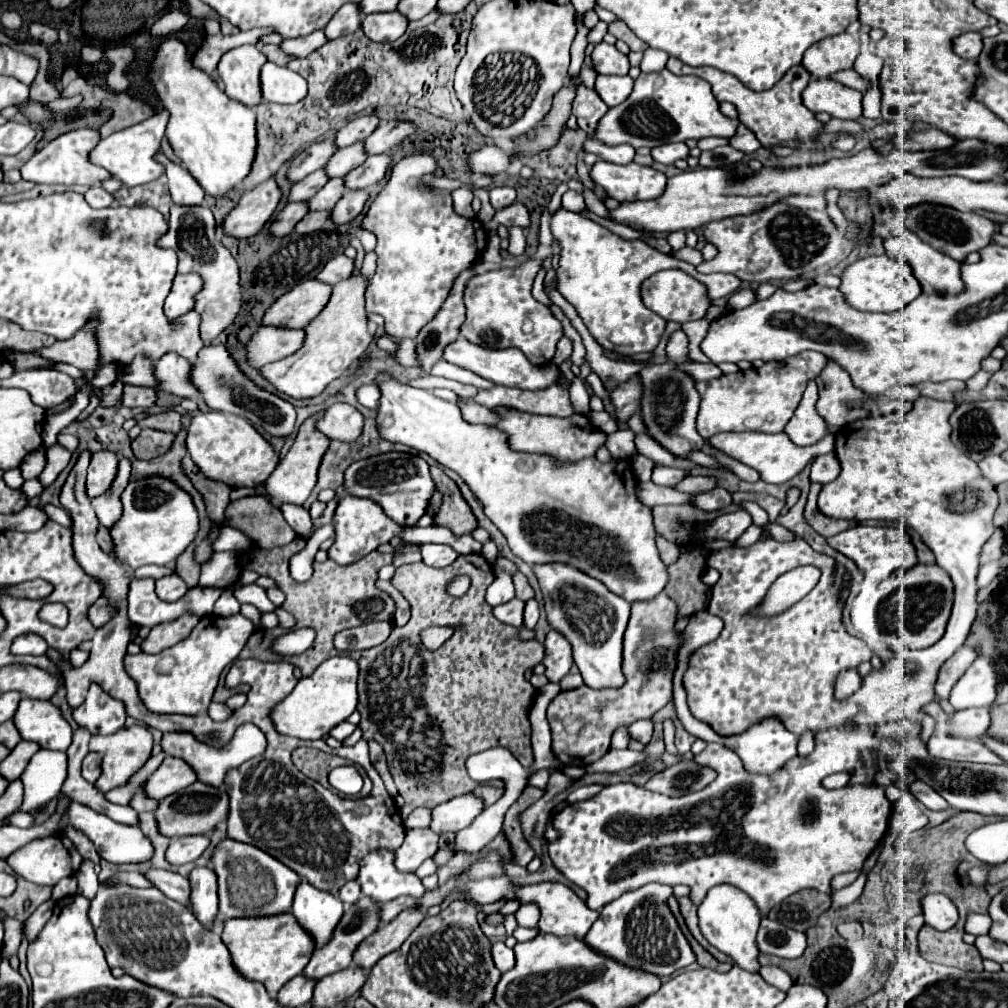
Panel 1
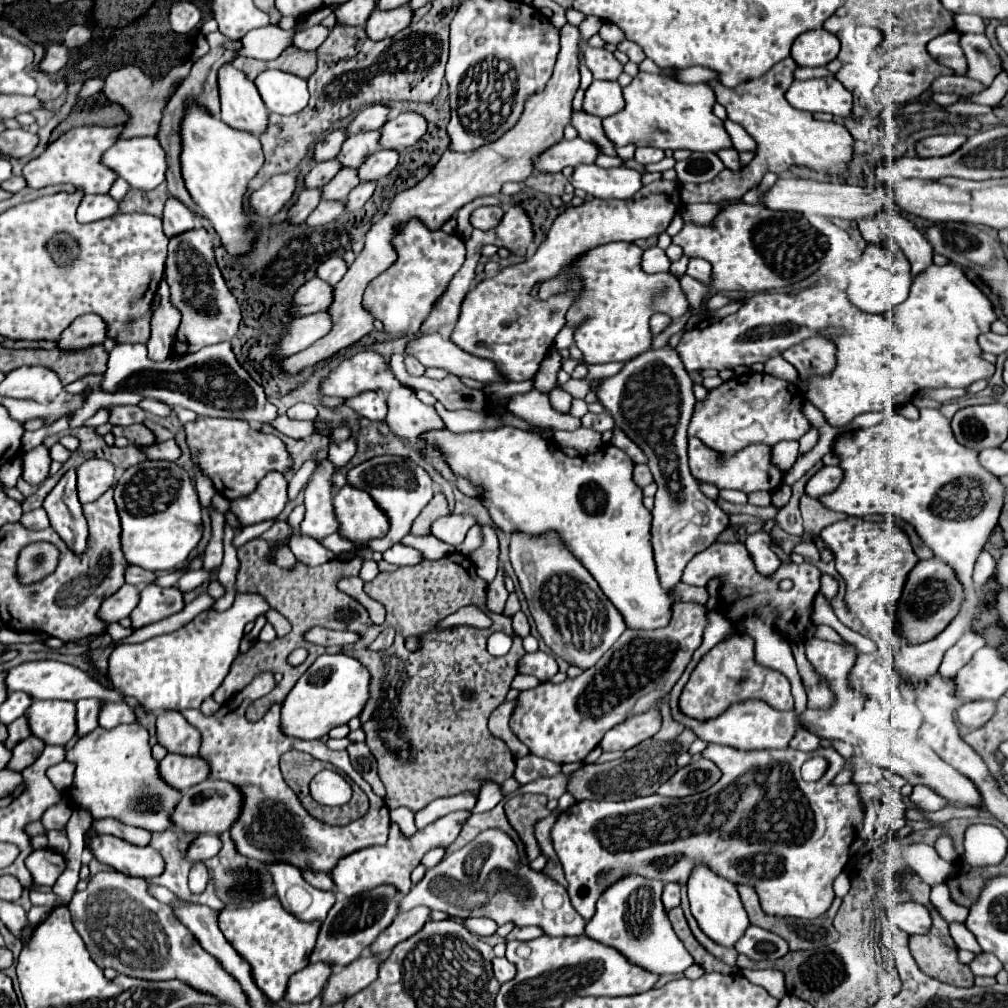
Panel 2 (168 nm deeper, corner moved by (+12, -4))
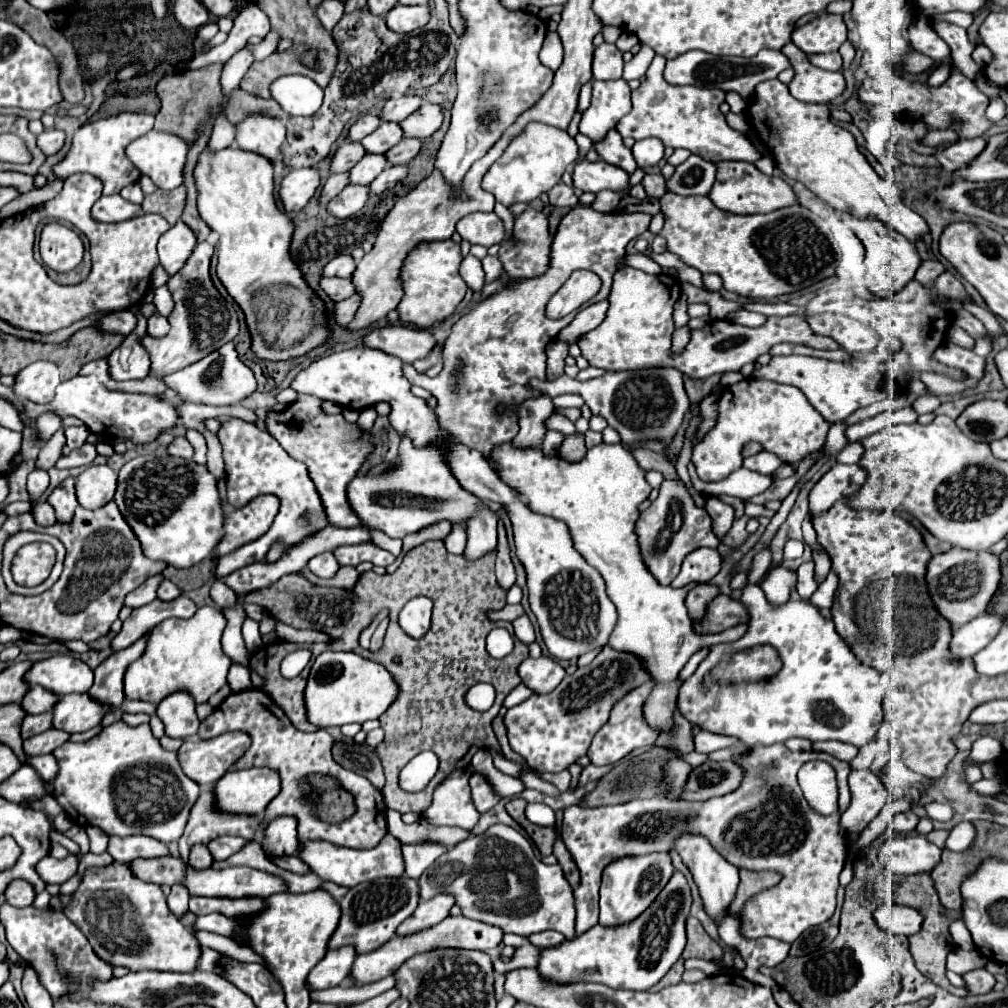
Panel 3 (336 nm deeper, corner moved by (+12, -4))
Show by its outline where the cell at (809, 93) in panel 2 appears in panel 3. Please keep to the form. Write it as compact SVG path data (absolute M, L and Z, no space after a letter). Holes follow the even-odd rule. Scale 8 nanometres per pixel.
M789 42L781 51L793 60L795 78L789 84L789 90L797 100L829 104L845 90L845 78L841 72L829 72L811 66L793 42Z

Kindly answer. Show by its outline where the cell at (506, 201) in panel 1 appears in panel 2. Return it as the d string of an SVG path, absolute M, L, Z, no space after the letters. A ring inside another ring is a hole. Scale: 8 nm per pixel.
M481 206L471 214L471 224L479 230L489 230L499 224L501 216L503 216L501 206Z

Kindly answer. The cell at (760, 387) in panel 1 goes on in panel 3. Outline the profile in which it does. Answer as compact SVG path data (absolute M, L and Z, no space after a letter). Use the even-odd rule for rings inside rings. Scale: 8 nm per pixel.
M745 378L739 384L723 388L719 398L719 420L703 442L693 448L691 462L695 464L699 478L721 480L741 466L741 448L747 442L759 442L767 452L779 456L781 462L795 464L819 450L825 444L827 432L829 422L807 402L799 388Z

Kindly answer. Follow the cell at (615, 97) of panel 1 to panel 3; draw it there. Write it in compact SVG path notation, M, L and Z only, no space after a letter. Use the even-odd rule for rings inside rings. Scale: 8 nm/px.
M593 80L591 106L583 112L579 132L601 142L609 130L631 110L631 88L625 80Z

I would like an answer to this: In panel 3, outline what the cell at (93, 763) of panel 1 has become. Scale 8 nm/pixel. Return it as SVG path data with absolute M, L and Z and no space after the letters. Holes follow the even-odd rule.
M45 754L45 756L25 756L25 762L27 762L29 766L33 766L33 768L41 774L41 778L47 780L47 782L49 782L51 778L55 778L55 774L57 774L57 770L59 770L57 760L55 760L53 754Z

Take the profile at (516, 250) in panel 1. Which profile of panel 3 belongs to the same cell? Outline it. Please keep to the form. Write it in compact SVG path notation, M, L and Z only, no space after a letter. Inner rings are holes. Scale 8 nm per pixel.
M485 256L481 262L483 262L485 282L487 282L487 284L493 282L493 280L497 280L497 278L501 278L501 274L505 272L505 270L503 270L503 264L501 264L501 260L499 260L497 256Z

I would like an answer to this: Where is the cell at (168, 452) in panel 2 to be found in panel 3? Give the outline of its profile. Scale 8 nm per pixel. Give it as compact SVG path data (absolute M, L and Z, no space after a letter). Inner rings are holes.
M185 436L175 438L175 440L171 442L171 446L167 448L167 452L169 452L171 456L179 456L179 458L185 458L185 460L191 460L191 458L193 458L193 446L189 444L189 440L187 440Z

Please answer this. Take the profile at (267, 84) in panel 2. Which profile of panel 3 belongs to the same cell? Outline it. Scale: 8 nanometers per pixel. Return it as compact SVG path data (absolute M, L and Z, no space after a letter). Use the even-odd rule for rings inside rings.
M301 74L277 78L271 94L291 116L313 116L323 102L323 88Z

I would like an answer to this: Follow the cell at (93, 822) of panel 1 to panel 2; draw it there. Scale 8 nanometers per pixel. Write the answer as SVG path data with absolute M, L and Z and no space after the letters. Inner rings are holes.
M95 834L87 838L87 848L93 856L117 872L127 876L151 878L163 872L163 858L149 846L131 846L113 834Z

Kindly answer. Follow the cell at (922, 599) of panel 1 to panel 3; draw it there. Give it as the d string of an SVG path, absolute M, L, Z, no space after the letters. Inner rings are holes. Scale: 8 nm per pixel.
M951 548L949 552L933 556L927 568L929 594L939 612L951 622L953 630L987 612L987 604L997 592L999 580L1001 580L999 556L991 554L989 550L975 552L975 550Z

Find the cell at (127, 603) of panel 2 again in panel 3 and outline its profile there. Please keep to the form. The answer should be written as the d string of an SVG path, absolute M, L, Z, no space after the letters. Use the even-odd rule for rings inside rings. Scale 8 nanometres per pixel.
M157 574L157 576L147 578L147 582L143 582L137 590L133 590L131 594L127 594L125 604L131 606L131 608L139 608L139 606L149 604L151 600L157 598L157 588L159 588L161 582L163 582L163 574Z

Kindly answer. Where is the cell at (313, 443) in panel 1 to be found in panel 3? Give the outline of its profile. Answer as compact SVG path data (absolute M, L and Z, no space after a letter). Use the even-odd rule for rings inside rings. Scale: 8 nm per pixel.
M265 494L251 500L247 506L233 510L227 514L225 536L215 548L217 556L229 554L239 546L245 546L257 538L261 538L269 528L279 510L279 498Z

